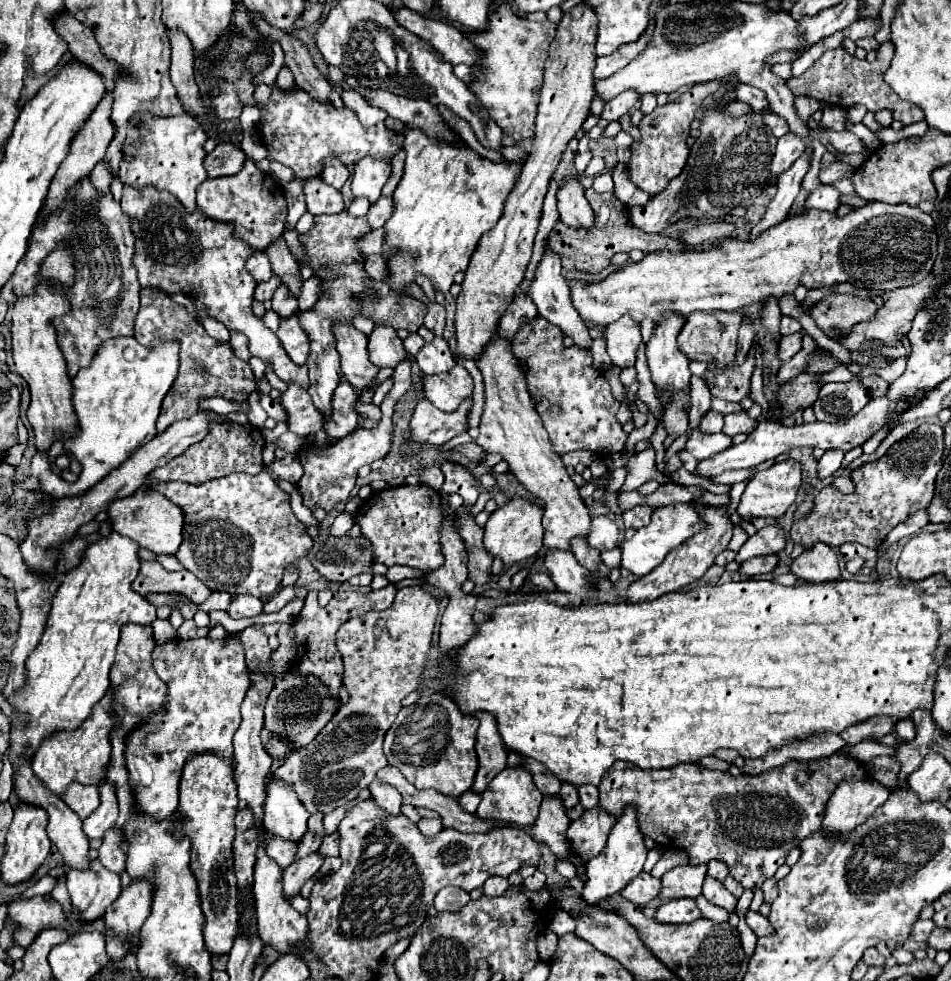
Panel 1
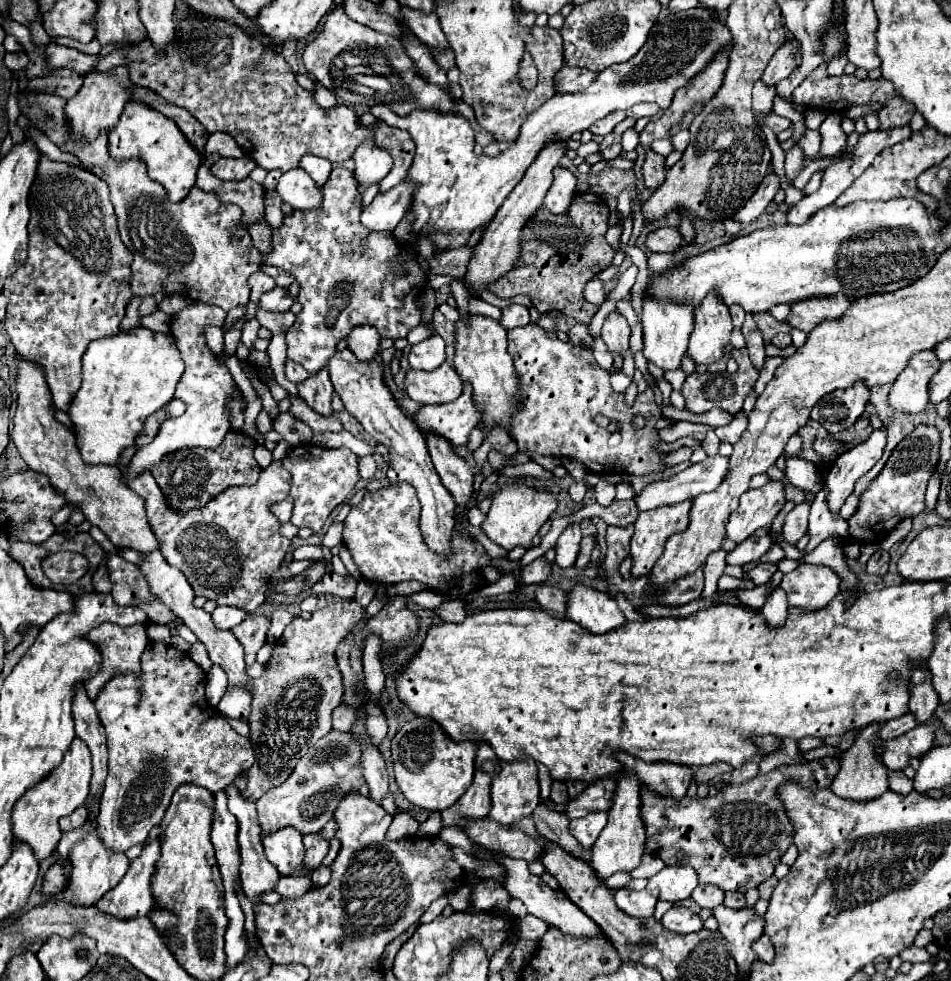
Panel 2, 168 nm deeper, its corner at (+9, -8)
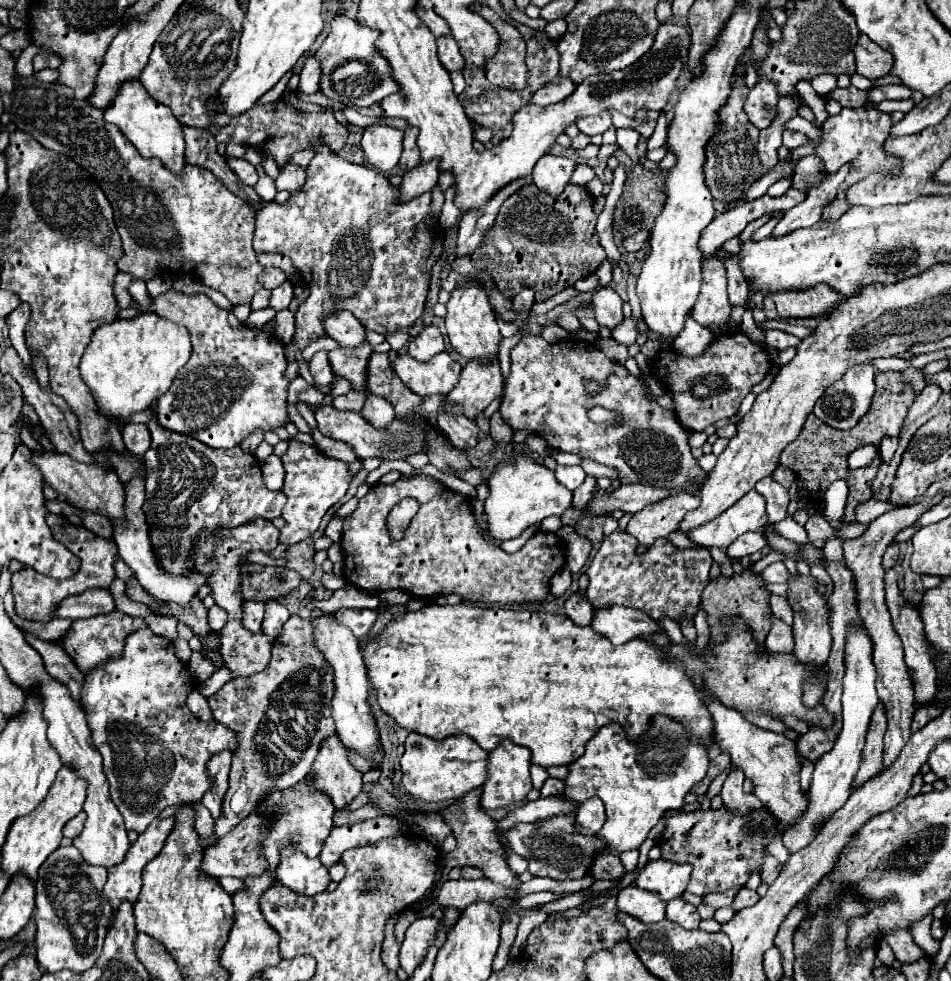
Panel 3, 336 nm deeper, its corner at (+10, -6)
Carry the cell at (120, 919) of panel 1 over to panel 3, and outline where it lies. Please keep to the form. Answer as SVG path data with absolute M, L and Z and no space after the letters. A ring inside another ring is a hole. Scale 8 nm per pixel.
M174 816L170 818L154 818L148 830L140 832L138 840L130 846L124 862L120 866L112 866L108 870L108 882L104 886L104 894L112 902L114 908L120 906L122 900L136 902L142 888L142 870L144 866L156 858L174 828Z

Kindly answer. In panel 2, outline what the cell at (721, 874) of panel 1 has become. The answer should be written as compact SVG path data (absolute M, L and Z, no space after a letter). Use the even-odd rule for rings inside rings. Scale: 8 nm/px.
M709 884L709 886L697 886L695 890L693 890L693 894L691 894L691 898L701 906L701 908L715 908L715 906L719 906L721 902L723 902L723 890L719 890L719 888L715 888L713 884Z

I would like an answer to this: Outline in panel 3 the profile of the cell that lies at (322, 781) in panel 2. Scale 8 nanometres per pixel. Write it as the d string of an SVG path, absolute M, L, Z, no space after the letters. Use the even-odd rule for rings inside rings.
M256 812L250 814L244 822L240 822L240 826L236 826L236 830L232 830L224 838L220 838L214 846L204 850L202 872L212 876L212 878L222 878L222 876L236 876L236 878L260 876L262 870L266 868L264 866L266 860L262 856L262 840L264 840L266 832L268 832L268 824L264 824Z

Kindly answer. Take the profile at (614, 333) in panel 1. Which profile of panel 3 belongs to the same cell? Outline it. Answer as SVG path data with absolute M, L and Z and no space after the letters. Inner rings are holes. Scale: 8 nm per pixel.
M602 286L600 290L592 294L592 306L594 306L594 316L598 324L608 330L612 330L624 320L622 318L622 298L610 286Z

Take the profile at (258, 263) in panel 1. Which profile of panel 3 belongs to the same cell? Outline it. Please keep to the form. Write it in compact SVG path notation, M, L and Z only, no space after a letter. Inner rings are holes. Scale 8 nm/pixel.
M266 268L266 270L260 274L260 282L262 282L264 288L274 290L276 286L280 286L280 284L286 282L286 274L284 274L280 268Z

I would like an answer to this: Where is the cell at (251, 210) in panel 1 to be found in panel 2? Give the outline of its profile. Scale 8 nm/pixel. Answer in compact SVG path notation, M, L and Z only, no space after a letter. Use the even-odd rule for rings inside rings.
M211 158L203 160L199 172L197 172L197 188L203 192L215 192L221 202L237 204L243 210L243 222L245 226L255 224L265 216L265 190L261 184L253 182L251 178L245 178L241 182L223 182L215 178L211 172Z

